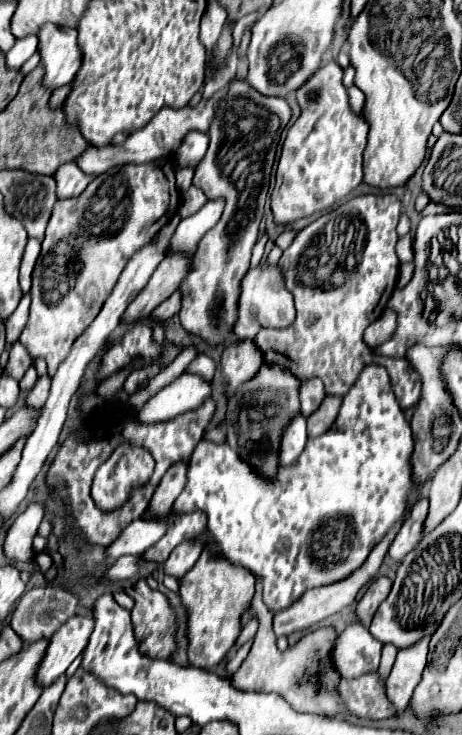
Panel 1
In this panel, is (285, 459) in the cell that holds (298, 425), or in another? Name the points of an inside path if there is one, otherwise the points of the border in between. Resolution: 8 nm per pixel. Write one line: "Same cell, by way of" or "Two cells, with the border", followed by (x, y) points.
Same cell, by way of (294, 454)

